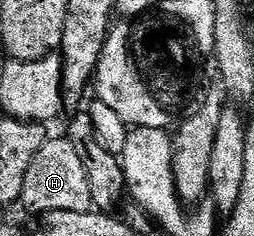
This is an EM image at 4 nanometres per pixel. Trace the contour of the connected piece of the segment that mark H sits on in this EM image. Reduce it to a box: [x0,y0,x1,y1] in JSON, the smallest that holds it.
[19,136,93,215]

